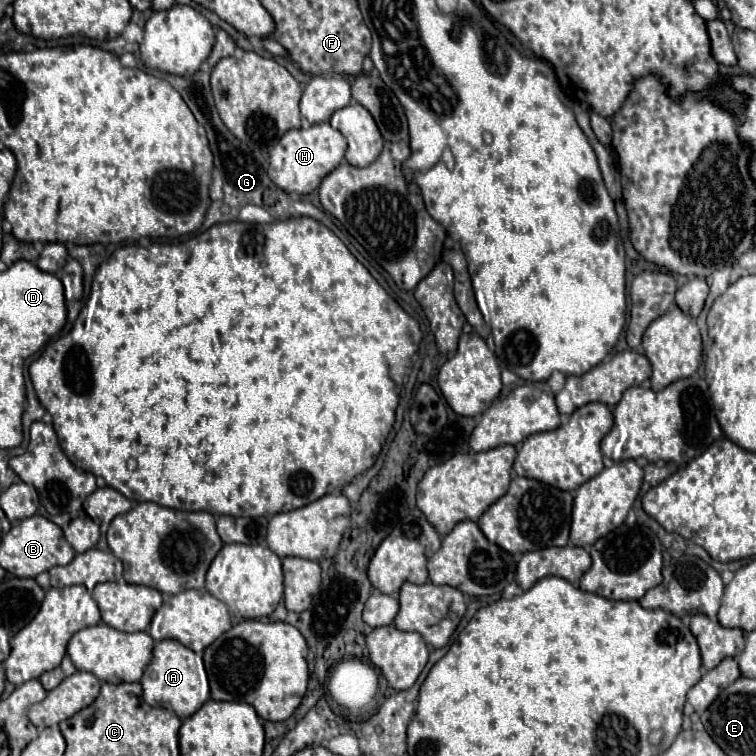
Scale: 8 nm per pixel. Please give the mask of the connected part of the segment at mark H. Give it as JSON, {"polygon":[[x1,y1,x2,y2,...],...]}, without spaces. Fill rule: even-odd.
{"polygon":[[316,123,310,127,290,129,284,133,284,137,274,145,270,153,270,179,284,189,286,193,298,193,306,195,318,189,320,181,340,165,346,153,346,141,344,135,330,127,330,123]]}

